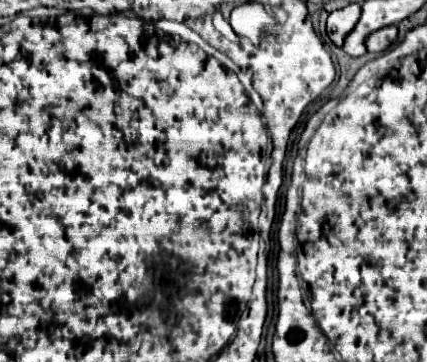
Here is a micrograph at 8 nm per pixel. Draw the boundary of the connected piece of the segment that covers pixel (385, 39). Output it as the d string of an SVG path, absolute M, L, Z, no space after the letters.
M395 25L371 33L371 37L367 37L367 51L369 53L383 53L383 51L387 51L397 41L397 33L399 31L397 31Z

